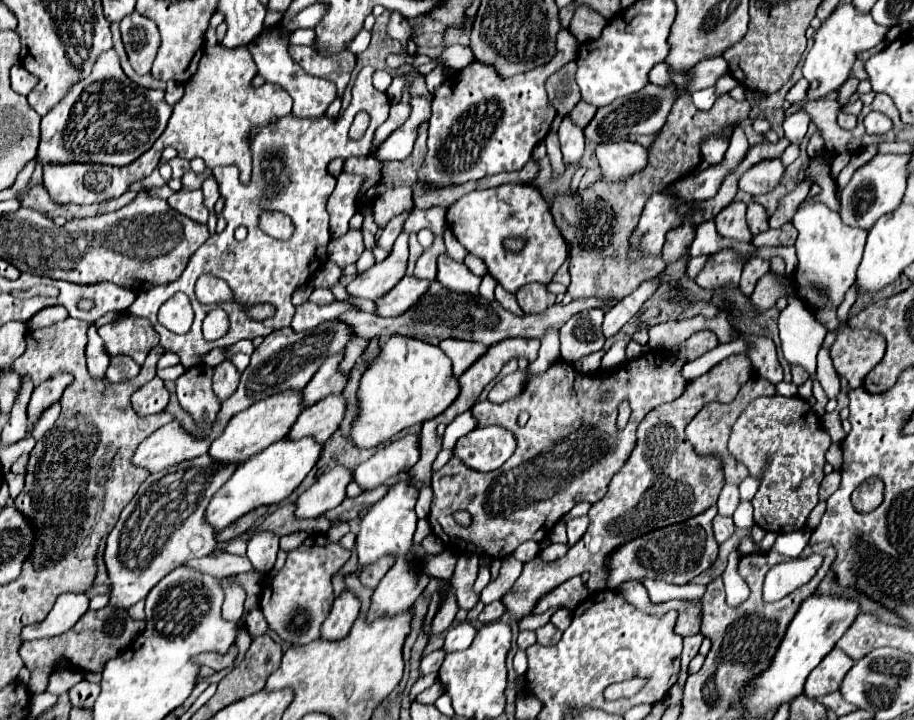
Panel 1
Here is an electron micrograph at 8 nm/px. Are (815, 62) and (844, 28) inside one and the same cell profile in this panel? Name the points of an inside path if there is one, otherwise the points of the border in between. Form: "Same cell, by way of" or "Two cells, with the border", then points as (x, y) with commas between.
Same cell, by way of (829, 45)

